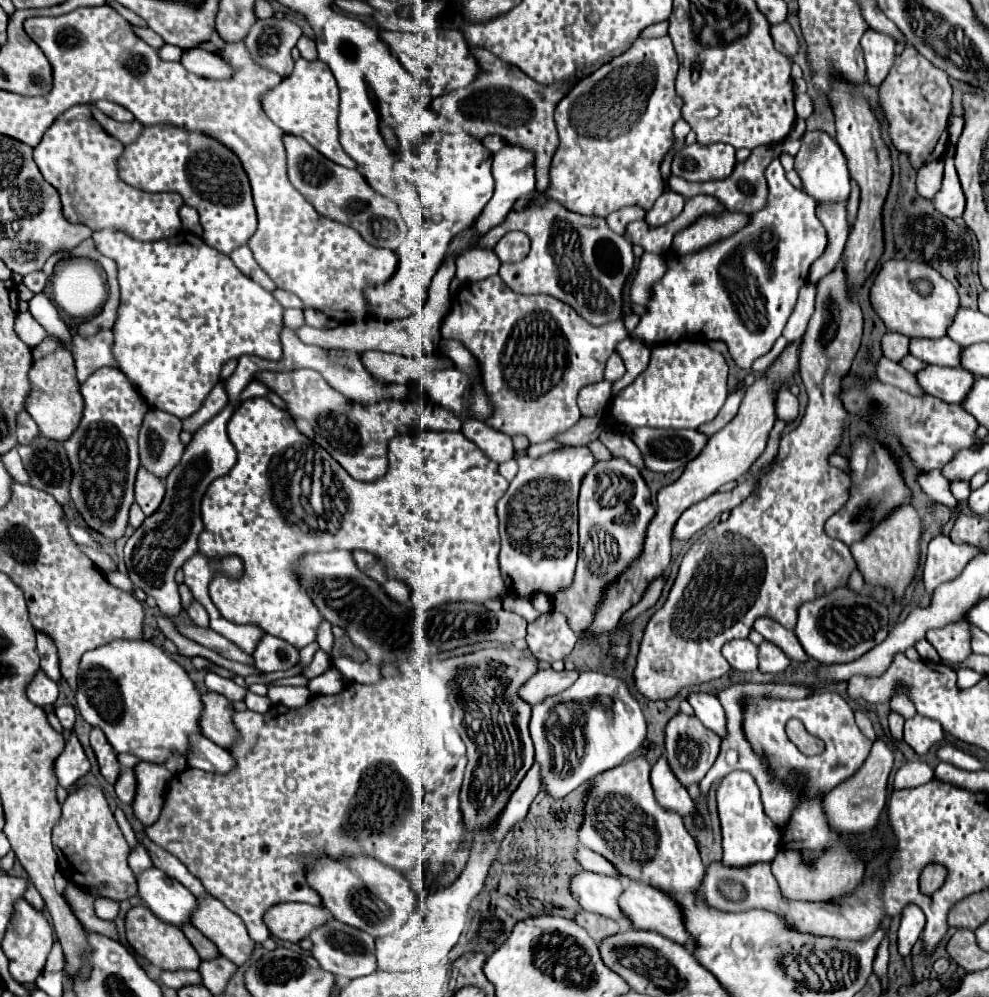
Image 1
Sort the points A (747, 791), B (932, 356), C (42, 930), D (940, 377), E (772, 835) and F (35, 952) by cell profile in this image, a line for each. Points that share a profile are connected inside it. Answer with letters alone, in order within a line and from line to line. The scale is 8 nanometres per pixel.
A E
B
C F
D

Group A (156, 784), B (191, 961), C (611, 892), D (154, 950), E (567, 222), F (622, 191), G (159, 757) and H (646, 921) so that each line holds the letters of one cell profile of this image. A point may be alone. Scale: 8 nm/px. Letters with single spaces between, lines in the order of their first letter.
A
B D
C
E
F
G
H

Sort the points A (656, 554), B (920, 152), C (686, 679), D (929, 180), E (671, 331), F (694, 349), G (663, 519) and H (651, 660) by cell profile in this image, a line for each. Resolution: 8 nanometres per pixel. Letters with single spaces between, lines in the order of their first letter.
A G
B
C H
D
E
F

